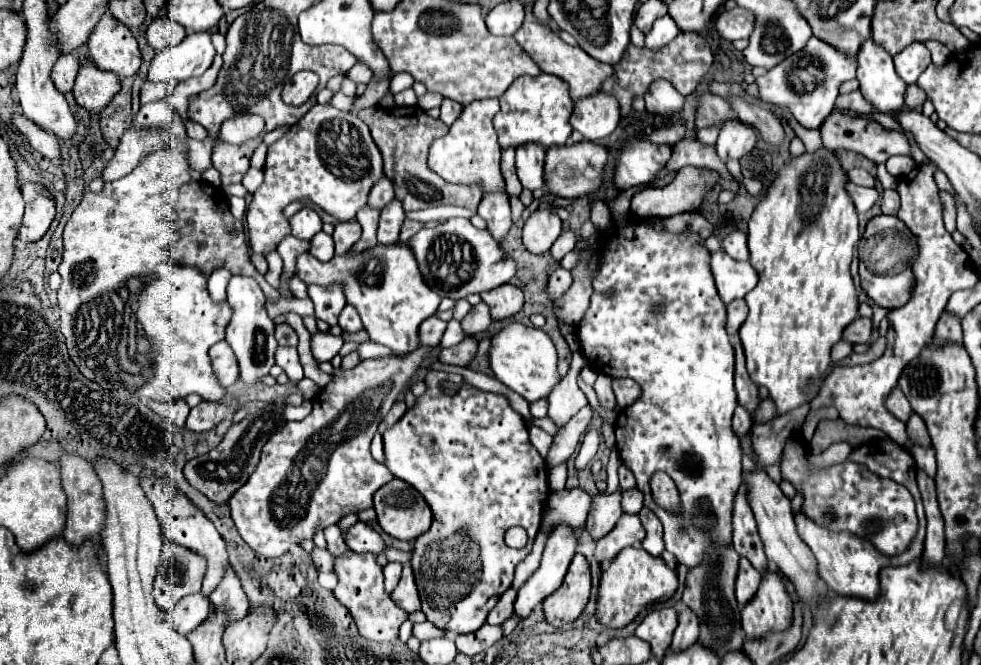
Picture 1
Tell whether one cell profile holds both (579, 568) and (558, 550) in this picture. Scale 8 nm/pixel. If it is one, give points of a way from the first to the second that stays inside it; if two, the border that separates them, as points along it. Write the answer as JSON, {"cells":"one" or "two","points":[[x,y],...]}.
{"cells":"two","points":[[542,605],[543,600],[547,596],[550,596],[561,587],[567,575],[569,564],[576,553]]}

